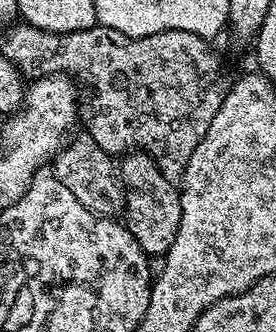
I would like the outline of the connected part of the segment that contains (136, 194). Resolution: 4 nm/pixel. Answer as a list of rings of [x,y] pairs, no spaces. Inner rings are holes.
[[[130,151],[122,161],[122,185],[126,188],[126,218],[124,224],[136,243],[148,255],[164,255],[170,250],[180,219],[180,193],[175,182],[164,179],[156,163],[146,153]]]

